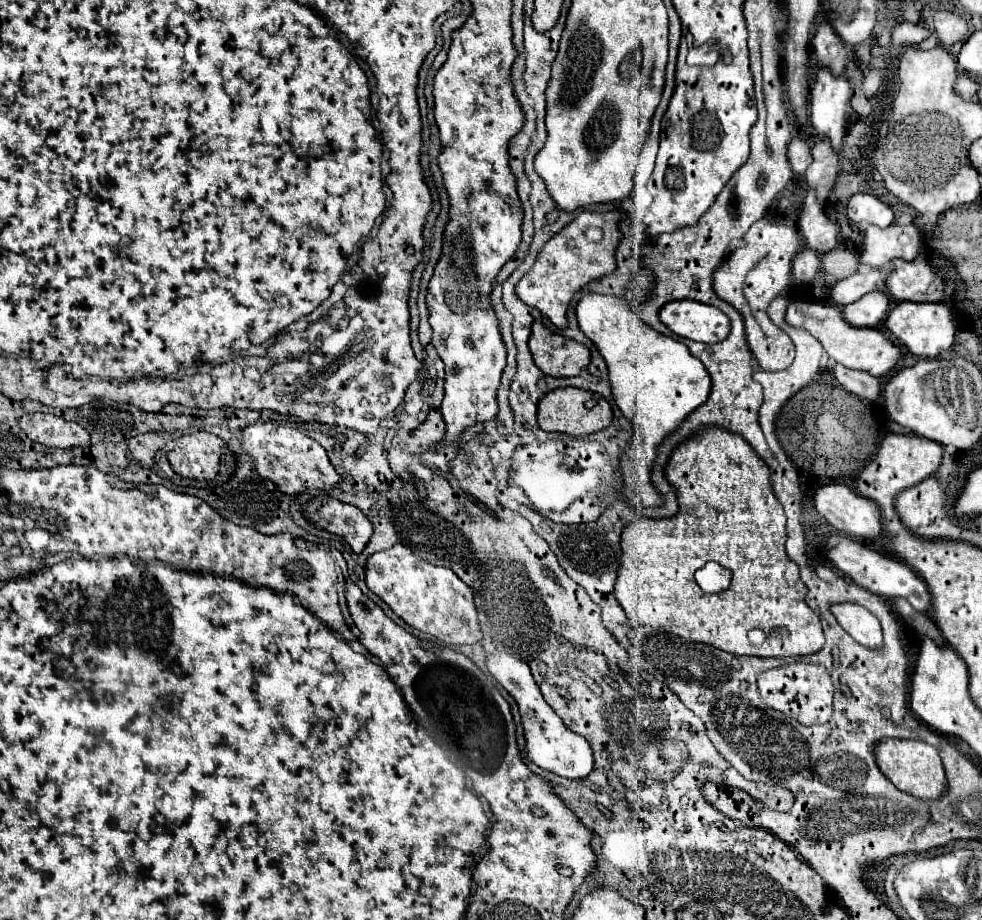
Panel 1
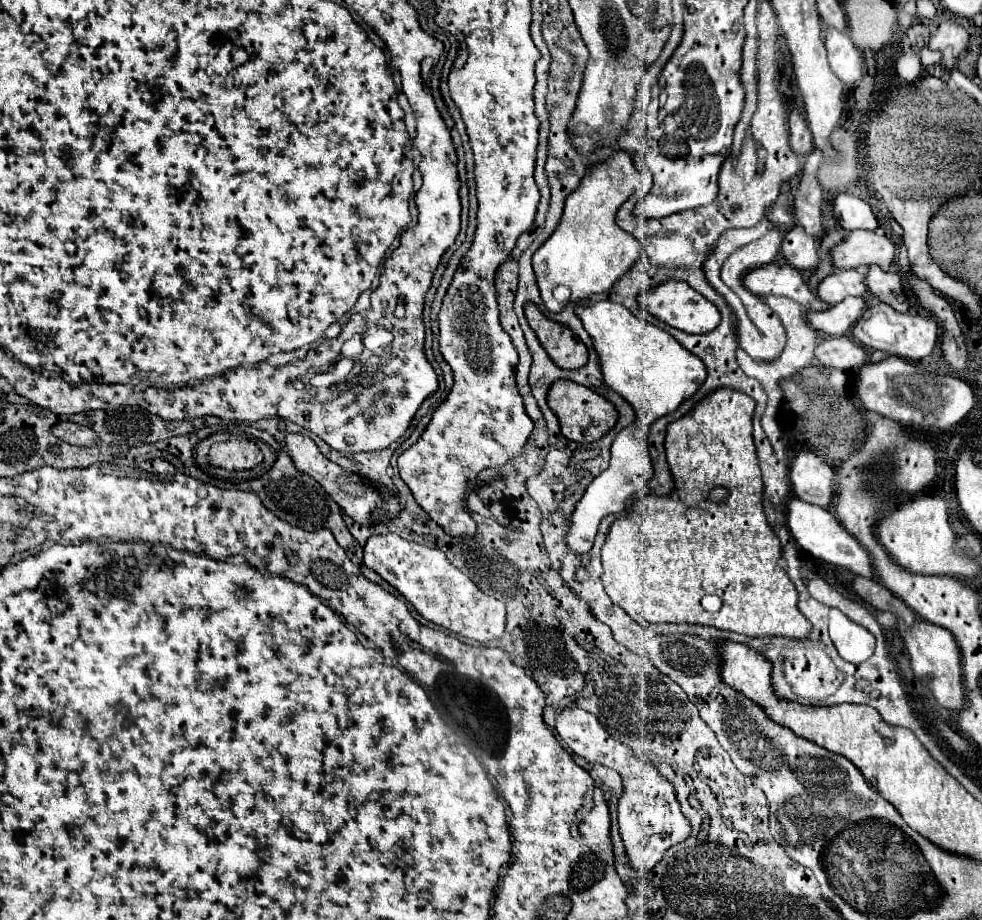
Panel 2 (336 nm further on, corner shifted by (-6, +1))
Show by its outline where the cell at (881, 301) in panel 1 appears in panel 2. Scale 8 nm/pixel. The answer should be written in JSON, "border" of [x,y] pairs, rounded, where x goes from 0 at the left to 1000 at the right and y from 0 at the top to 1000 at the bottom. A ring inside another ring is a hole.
{"border":[[[862,323],[859,327],[847,332],[835,340],[821,340],[821,349],[825,349],[827,358],[845,366],[862,366],[868,360],[868,353],[880,340],[880,325],[878,323]]]}

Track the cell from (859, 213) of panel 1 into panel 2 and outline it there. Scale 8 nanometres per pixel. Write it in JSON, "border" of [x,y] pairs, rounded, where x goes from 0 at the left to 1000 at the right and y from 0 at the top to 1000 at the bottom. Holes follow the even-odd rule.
{"border":[[[853,210],[847,225],[849,225],[849,236],[853,238],[855,247],[862,251],[870,251],[870,249],[890,251],[894,247],[894,240],[886,223],[870,212]]]}

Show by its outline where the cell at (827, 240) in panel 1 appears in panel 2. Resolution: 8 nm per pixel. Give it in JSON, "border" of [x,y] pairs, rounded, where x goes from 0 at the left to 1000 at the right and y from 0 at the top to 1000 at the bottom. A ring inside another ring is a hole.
{"border":[[[829,162],[819,177],[817,195],[813,201],[813,208],[809,212],[809,236],[813,242],[821,249],[825,255],[837,253],[837,203],[831,195],[835,175],[837,175],[835,162]]]}

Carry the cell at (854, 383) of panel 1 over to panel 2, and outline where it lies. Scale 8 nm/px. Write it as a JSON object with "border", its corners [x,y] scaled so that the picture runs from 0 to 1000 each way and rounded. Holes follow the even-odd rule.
{"border":[[[864,366],[837,368],[831,375],[829,386],[839,399],[849,399],[857,403],[874,403],[880,395],[884,395],[882,382]]]}

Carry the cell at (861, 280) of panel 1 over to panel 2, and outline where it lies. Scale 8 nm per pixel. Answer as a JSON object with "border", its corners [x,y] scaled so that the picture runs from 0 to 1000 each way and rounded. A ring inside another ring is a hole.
{"border":[[[866,292],[866,295],[849,295],[847,299],[839,301],[833,310],[833,323],[843,329],[843,332],[851,332],[857,325],[870,321],[870,323],[880,323],[884,316],[880,312],[880,299]]]}

